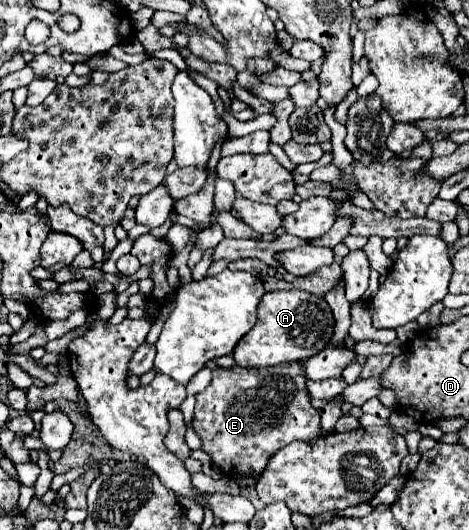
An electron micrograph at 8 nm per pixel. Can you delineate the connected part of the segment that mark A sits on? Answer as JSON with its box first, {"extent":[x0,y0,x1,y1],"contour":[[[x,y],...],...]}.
{"extent":[233,291,333,367],"contour":[[[271,291],[257,307],[257,323],[237,343],[233,357],[239,367],[271,367],[291,361],[305,361],[323,351],[333,337],[333,315],[327,301],[307,291]]]}

